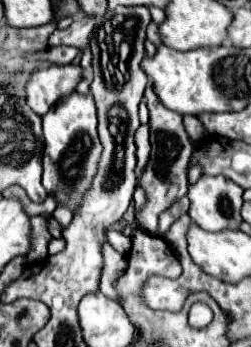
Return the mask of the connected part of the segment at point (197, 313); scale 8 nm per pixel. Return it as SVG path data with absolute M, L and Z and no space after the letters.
M193 303L189 309L189 315L191 315L191 319L189 319L191 327L197 327L197 329L209 325L213 319L213 311L205 303Z

